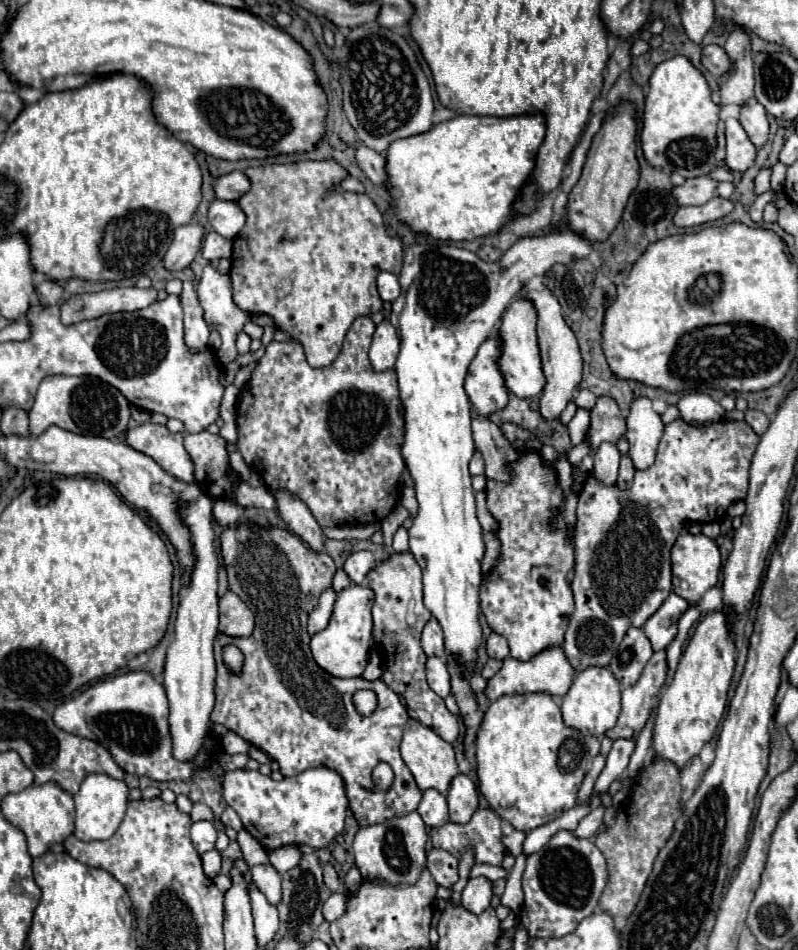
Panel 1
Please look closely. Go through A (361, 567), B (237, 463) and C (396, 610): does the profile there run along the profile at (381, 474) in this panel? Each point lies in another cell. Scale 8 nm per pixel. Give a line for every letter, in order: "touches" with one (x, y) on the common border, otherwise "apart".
A: apart
B: touches (243, 458)
C: apart

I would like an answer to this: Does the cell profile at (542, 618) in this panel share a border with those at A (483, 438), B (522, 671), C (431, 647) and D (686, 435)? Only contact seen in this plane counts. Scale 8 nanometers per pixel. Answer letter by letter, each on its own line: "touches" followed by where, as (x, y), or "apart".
A: touches (508, 470)
B: touches (535, 654)
C: apart
D: touches (570, 587)

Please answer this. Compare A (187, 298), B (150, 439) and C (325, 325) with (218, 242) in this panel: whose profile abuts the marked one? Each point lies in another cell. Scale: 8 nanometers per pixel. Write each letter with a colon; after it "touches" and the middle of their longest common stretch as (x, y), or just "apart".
A: apart
B: apart
C: touches (232, 249)

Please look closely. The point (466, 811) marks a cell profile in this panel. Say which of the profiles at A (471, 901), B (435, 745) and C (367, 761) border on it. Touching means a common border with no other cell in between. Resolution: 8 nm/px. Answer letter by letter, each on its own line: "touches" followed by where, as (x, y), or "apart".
A: apart
B: touches (450, 782)
C: apart

